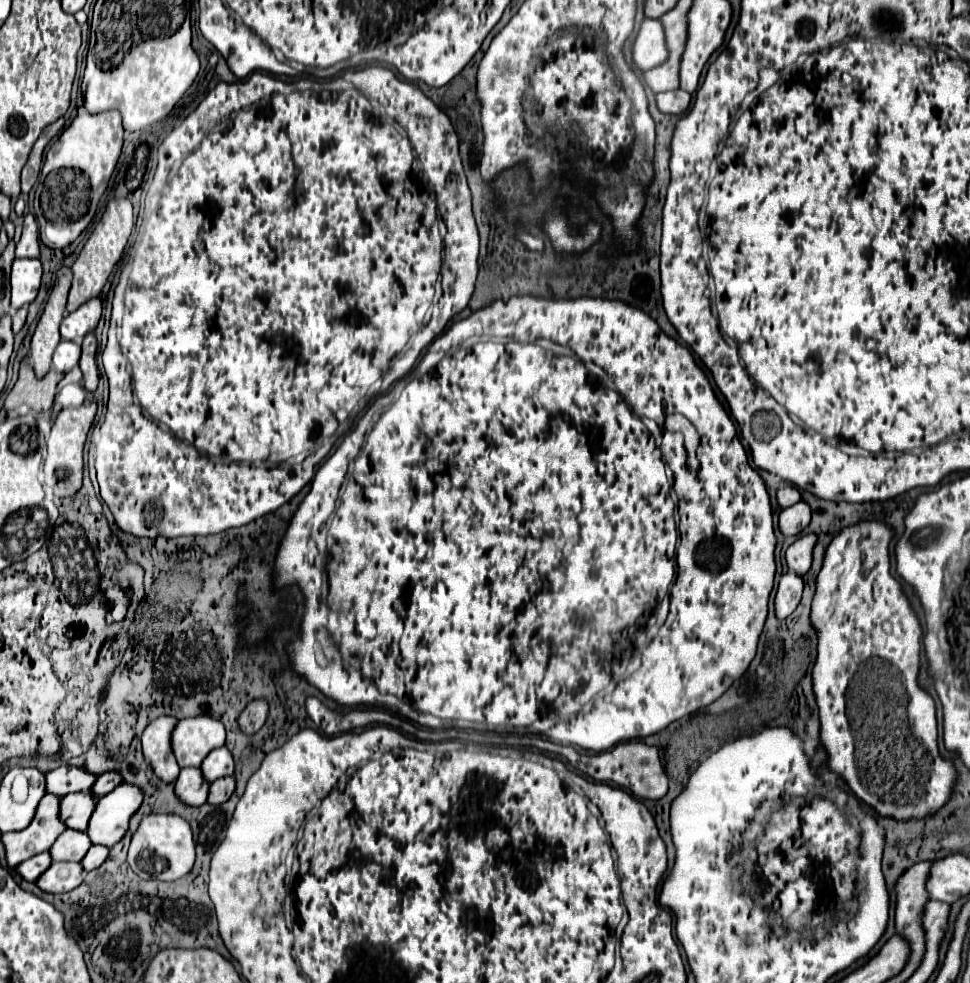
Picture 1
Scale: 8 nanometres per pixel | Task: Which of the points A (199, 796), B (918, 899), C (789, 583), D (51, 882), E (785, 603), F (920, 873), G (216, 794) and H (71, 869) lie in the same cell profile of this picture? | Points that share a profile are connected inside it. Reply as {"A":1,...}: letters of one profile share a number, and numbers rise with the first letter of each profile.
{"A":1,"B":2,"C":3,"D":4,"E":3,"F":2,"G":5,"H":4}

